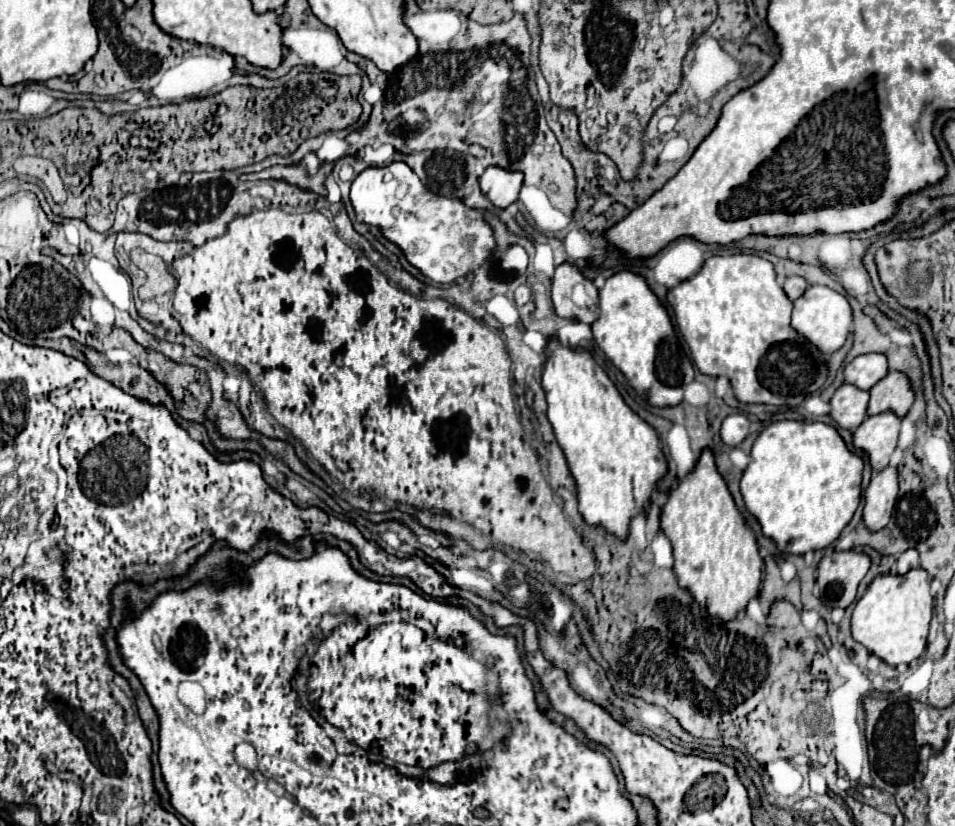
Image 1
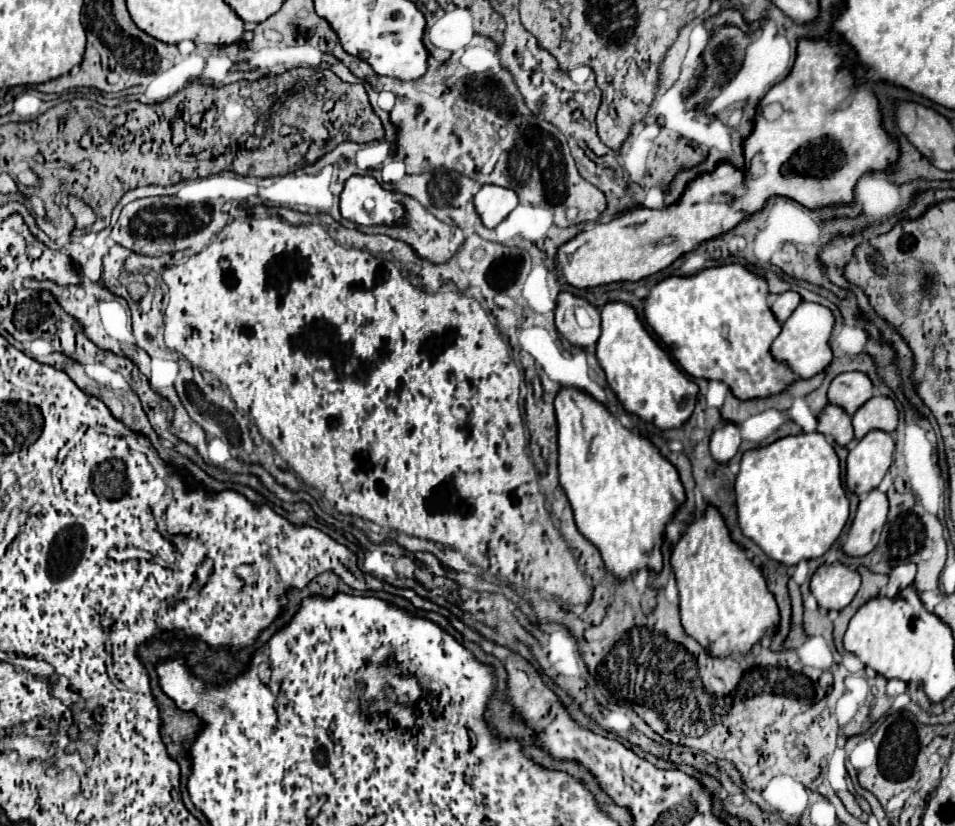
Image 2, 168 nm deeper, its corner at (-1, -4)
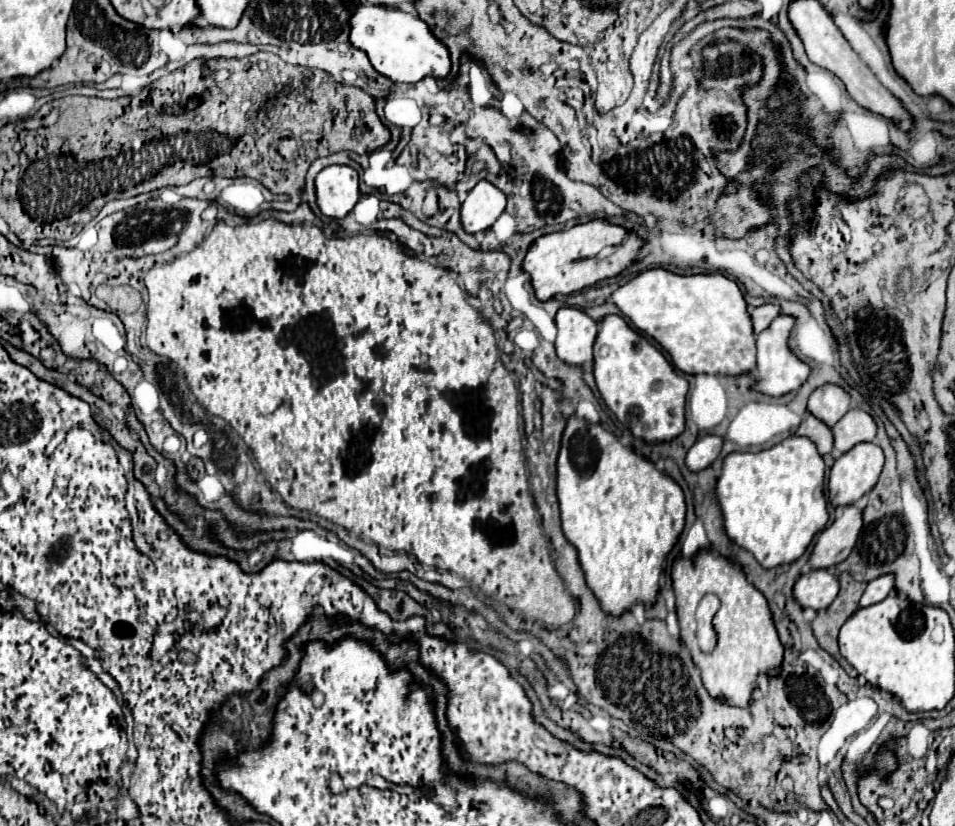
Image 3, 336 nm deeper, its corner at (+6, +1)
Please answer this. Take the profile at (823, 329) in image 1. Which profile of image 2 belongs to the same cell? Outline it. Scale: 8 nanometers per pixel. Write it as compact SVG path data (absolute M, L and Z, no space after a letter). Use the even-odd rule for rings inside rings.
M800 302L792 316L782 324L782 332L772 342L772 356L784 360L800 378L810 378L822 372L832 362L832 348L828 346L834 326L834 314L830 308L816 302Z

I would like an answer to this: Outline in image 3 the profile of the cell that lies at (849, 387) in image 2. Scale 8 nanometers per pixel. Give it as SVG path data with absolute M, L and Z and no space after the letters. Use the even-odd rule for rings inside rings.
M823 385L815 389L807 401L807 411L833 427L849 411L849 395L837 385Z

